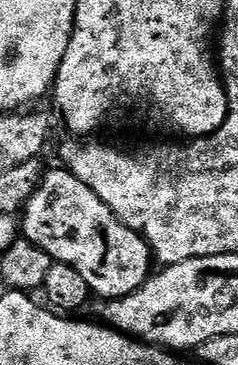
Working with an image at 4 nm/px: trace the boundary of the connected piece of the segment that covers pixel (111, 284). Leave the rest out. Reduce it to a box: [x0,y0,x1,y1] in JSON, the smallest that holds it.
[22,169,154,300]

